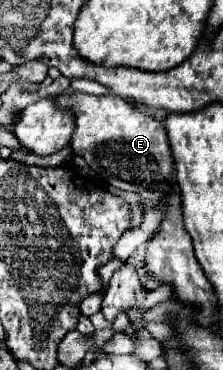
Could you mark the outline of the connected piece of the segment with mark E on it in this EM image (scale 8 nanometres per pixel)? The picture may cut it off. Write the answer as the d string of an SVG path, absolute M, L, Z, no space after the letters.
M67 87L65 91L51 95L51 99L59 109L67 109L75 117L75 131L69 141L73 155L83 157L87 165L109 185L123 191L135 191L145 205L141 227L135 231L125 231L121 241L115 245L113 259L125 261L127 255L151 239L159 221L163 219L159 201L165 199L169 191L169 179L173 177L173 155L169 149L167 133L163 125L145 109L139 109L131 101L117 95L97 97Z

